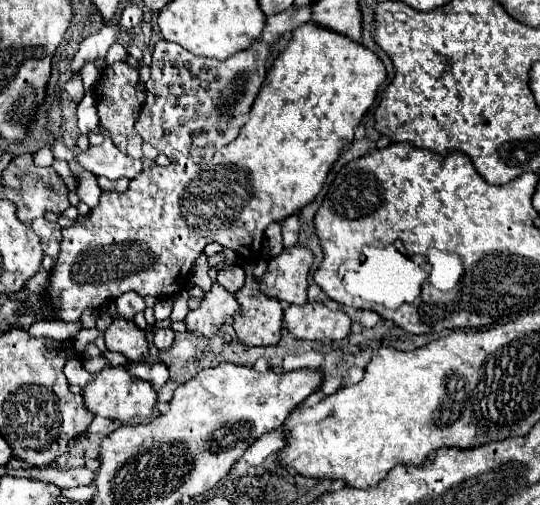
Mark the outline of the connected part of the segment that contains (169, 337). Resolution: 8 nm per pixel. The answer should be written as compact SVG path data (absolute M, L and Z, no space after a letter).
M155 328L153 344L155 344L159 350L167 350L167 348L171 348L173 338L175 338L175 332L173 332L171 328Z

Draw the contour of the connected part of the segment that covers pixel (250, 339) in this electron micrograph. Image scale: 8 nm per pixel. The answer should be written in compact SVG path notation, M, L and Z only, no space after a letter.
M253 258L243 268L245 268L247 278L245 278L243 288L235 292L235 298L241 304L241 308L239 308L239 312L233 314L233 328L239 336L239 340L247 346L275 346L279 342L281 330L283 330L283 306L277 298L267 298L259 290L259 282L267 270L267 260Z

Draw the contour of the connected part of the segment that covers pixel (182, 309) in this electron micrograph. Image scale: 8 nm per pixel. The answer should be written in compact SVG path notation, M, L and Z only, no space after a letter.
M182 290L174 297L173 309L170 315L171 321L181 321L184 320L189 308L188 299L190 295L186 290Z

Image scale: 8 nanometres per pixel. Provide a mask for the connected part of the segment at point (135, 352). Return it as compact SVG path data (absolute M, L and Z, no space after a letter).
M115 316L111 326L105 330L105 344L111 352L121 352L127 360L145 360L149 356L147 334L135 326L135 322Z

